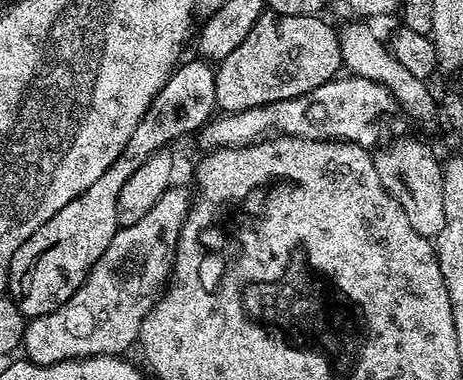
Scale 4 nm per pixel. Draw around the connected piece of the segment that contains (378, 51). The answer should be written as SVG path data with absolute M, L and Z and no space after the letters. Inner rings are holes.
M353 20L348 26L339 26L339 43L341 44L341 56L343 66L346 67L354 77L373 80L385 88L389 88L391 95L395 97L398 109L404 110L415 122L431 122L437 118L437 98L431 95L428 83L424 79L413 76L402 64L392 58L386 41L383 42L366 26L363 20Z

